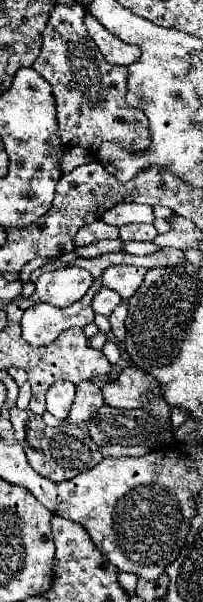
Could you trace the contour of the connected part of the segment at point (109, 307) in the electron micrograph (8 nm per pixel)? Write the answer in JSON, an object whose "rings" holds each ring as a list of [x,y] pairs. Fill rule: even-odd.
{"rings":[[[103,286],[101,292],[93,298],[93,310],[95,310],[97,314],[109,316],[121,302],[123,302],[123,298],[121,298],[119,294],[115,294],[115,292],[111,292],[109,288]]]}

